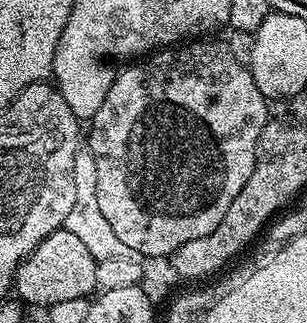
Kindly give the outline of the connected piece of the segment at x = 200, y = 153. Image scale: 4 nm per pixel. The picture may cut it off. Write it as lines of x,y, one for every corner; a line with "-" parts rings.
188,41
183,45
157,49
143,61
132,61
121,67
114,77
114,85
110,85
110,93
106,93
106,101
102,101
102,109
98,109
98,113
90,120
92,132
89,135
87,132
86,147
98,165
98,209
102,209
102,217
106,217
114,234
123,243
130,245
130,249
134,249
140,257
170,257
178,248
186,245
186,241
194,241
194,237
206,237
206,233
218,229
222,217
226,217
226,209
230,209
234,197
242,193
246,181
250,181
250,173
254,173
258,137
270,121
269,100
259,92
249,68
239,63
223,42
204,42
208,41

